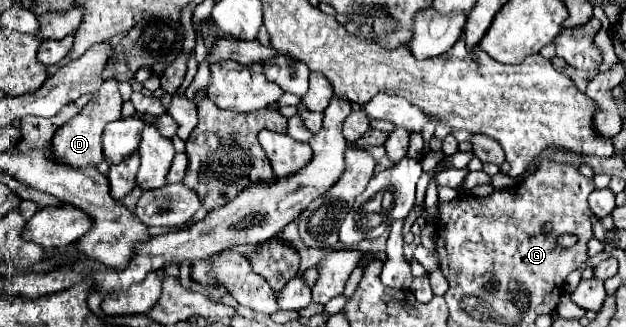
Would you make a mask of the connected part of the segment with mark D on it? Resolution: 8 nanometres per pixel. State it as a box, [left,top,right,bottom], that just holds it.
[52,79,122,167]

